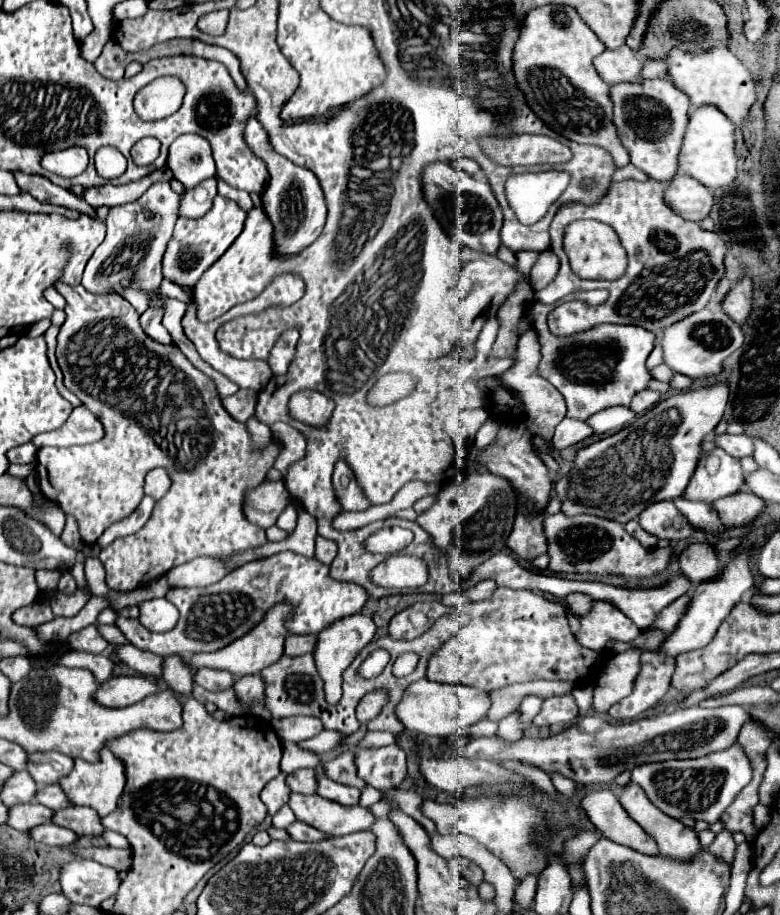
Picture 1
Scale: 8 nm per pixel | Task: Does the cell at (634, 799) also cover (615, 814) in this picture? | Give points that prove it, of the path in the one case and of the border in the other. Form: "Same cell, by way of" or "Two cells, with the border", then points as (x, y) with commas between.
Two cells, with the border (617, 791), (619, 801), (625, 808), (625, 811), (657, 842), (660, 856)

